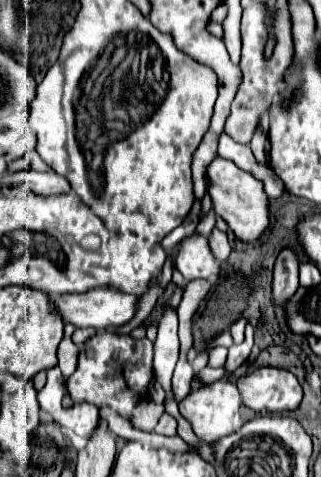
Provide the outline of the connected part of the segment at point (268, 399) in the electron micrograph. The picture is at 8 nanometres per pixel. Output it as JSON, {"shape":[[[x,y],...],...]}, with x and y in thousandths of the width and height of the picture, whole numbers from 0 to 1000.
{"shape":[[[804,769],[735,795],[754,845],[804,866],[922,862],[941,845],[928,795],[885,774]]]}

